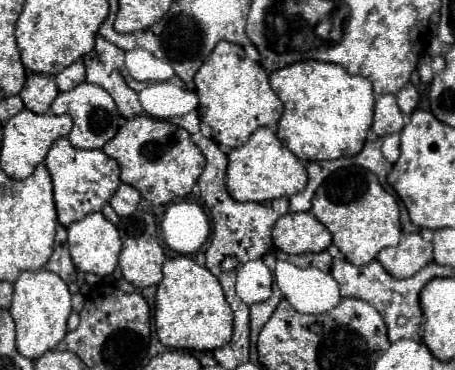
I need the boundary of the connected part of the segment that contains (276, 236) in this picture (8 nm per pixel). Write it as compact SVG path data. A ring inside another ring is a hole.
M289 212L275 222L272 244L287 254L321 252L331 244L331 232L311 212Z

